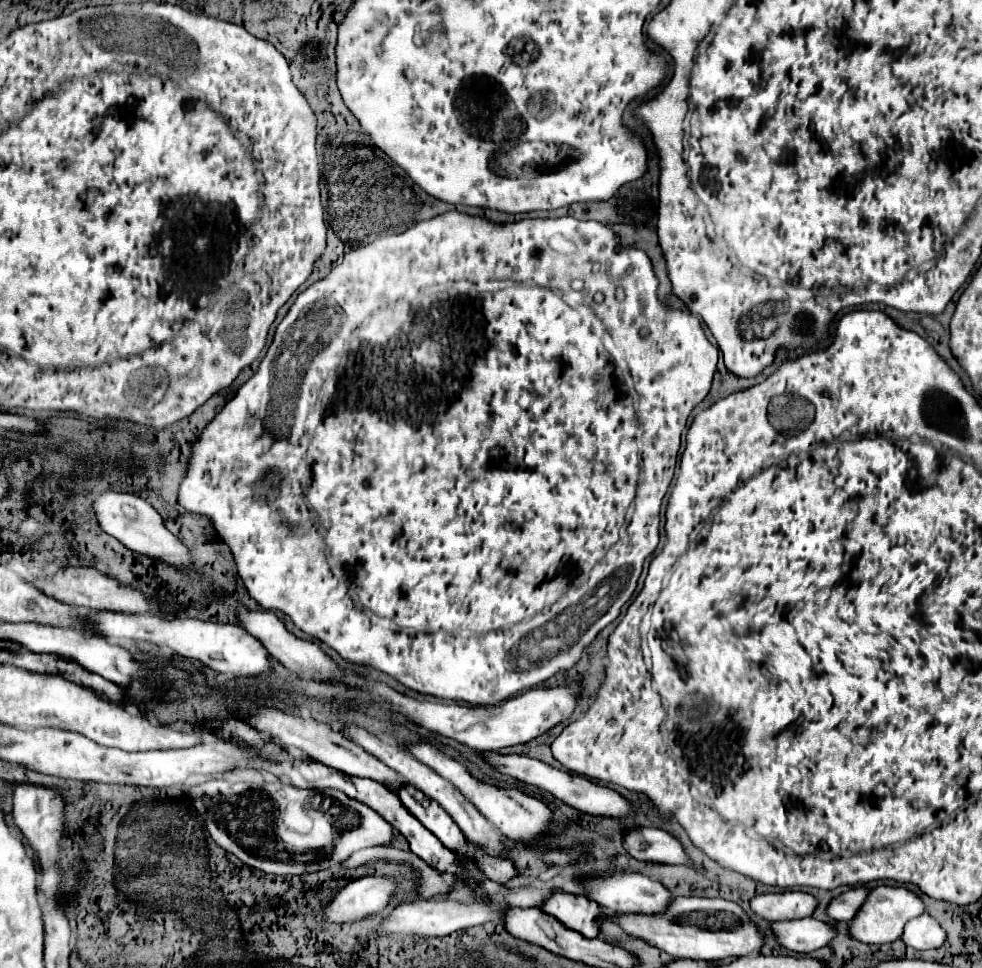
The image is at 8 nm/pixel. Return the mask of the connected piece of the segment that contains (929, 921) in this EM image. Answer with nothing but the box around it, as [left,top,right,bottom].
[900,913,946,949]

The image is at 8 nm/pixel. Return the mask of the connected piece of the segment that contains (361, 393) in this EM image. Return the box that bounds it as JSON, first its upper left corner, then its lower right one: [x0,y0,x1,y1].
[178,211,718,705]

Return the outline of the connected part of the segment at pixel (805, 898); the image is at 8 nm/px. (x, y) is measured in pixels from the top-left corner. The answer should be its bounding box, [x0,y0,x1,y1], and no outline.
[750,891,816,921]

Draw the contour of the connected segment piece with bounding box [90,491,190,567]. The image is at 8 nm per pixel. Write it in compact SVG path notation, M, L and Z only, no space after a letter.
M104 491L104 493L98 493L98 495L92 497L92 507L90 509L96 515L96 521L100 523L102 531L116 537L128 549L138 551L142 555L148 555L152 559L160 559L160 561L178 565L178 567L186 567L190 563L188 549L164 527L162 517L142 497L132 495L132 493Z

